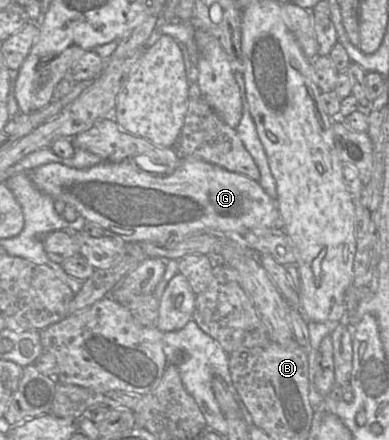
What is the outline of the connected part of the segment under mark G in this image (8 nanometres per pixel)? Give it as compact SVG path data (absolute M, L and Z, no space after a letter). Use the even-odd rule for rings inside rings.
M182 159L169 175L159 175L137 166L135 161L108 162L87 169L76 169L61 163L48 163L30 172L37 189L73 206L87 222L101 226L106 234L119 235L126 243L183 240L195 232L213 229L231 236L243 236L253 228L281 228L283 221L273 200L255 181L243 174L228 171L218 165L194 159Z

